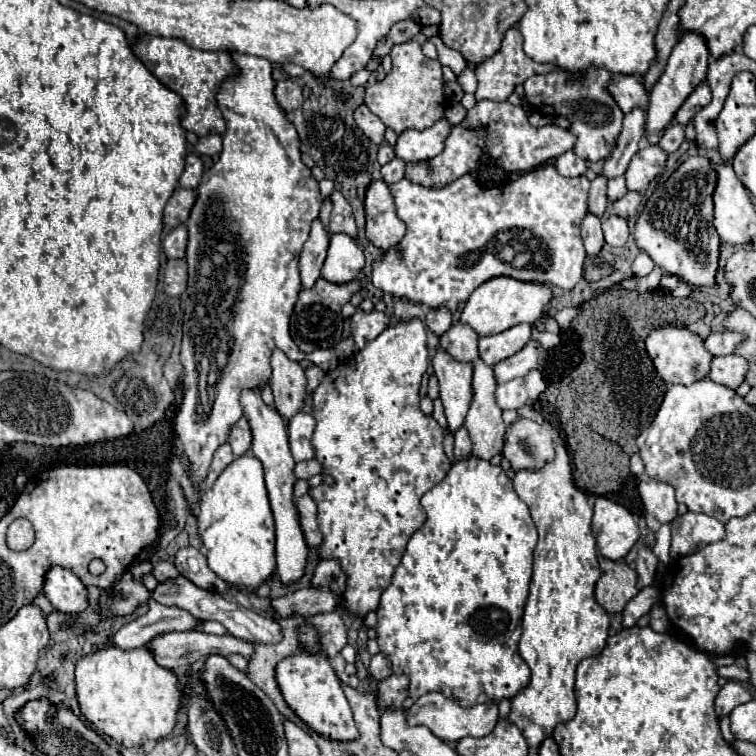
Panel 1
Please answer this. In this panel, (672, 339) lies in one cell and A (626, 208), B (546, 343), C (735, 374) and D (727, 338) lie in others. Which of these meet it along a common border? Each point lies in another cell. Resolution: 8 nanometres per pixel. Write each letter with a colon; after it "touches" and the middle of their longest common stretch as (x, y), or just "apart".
A: apart
B: apart
C: touches (709, 367)
D: touches (707, 350)

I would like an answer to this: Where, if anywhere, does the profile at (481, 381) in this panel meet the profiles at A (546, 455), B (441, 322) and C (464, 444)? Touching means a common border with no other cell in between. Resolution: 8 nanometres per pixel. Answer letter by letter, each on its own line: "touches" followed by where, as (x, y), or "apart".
A: touches (503, 440)
B: apart
C: touches (470, 439)

